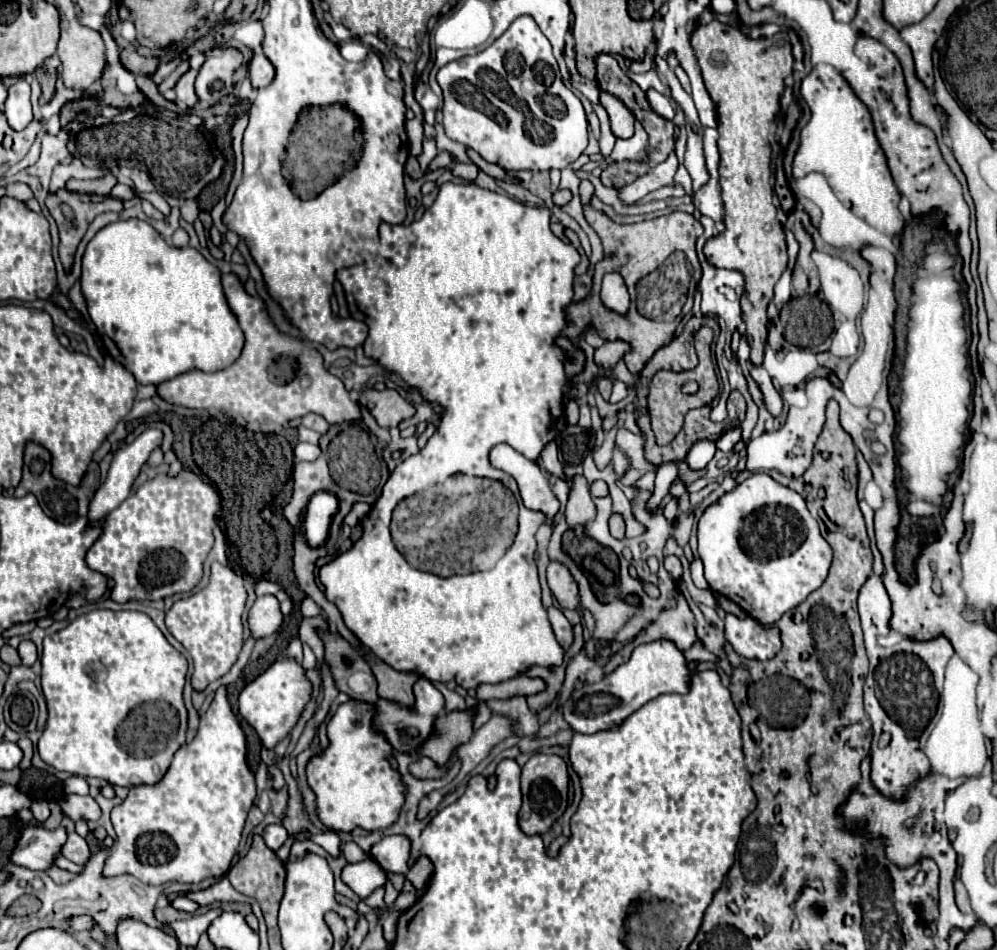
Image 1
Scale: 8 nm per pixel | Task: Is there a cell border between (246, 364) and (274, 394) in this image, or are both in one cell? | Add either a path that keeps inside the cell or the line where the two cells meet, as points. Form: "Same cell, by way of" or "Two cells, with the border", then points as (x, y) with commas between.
Same cell, by way of (261, 379)

